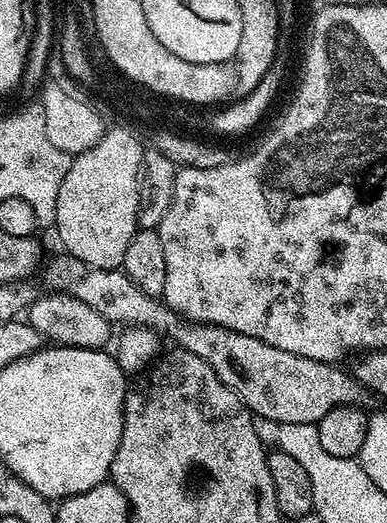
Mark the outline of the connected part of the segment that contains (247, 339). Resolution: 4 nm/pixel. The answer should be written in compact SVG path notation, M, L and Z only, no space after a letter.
M66 251L60 254L60 257L48 256L42 262L42 288L46 292L73 295L73 299L89 303L93 311L105 315L105 319L116 326L143 326L154 329L164 338L172 337L178 348L201 355L201 359L217 371L217 379L224 381L256 418L264 417L277 423L318 425L325 415L329 415L329 411L333 411L333 407L366 406L369 391L338 364L305 359L305 355L293 355L289 351L281 351L281 347L269 347L269 343L261 343L261 339L253 339L253 335L241 335L225 327L189 321L160 298L145 295L145 291L141 291L141 287L133 284L119 269L91 269Z

